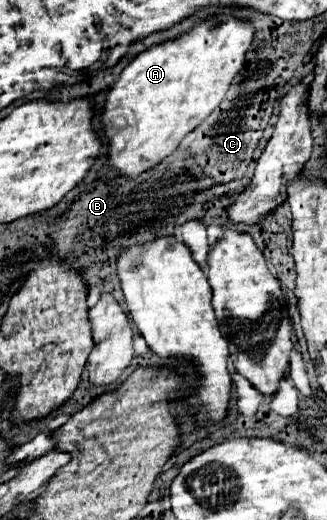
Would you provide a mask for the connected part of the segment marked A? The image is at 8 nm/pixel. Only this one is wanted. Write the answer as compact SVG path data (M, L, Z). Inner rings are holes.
M209 16L203 22L195 22L193 28L173 40L155 44L145 52L137 54L121 72L117 82L113 84L111 92L107 94L105 112L103 112L103 126L109 138L109 160L111 166L117 168L125 176L137 176L155 164L159 164L165 156L169 156L183 136L195 130L225 98L231 80L243 68L245 52L253 42L255 26L249 20L237 18L221 18Z

